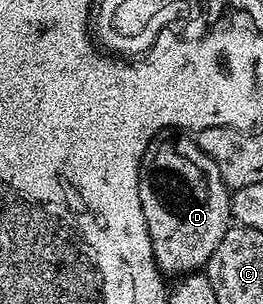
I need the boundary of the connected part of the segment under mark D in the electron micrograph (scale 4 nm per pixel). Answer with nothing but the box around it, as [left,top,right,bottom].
[139,132,231,276]

